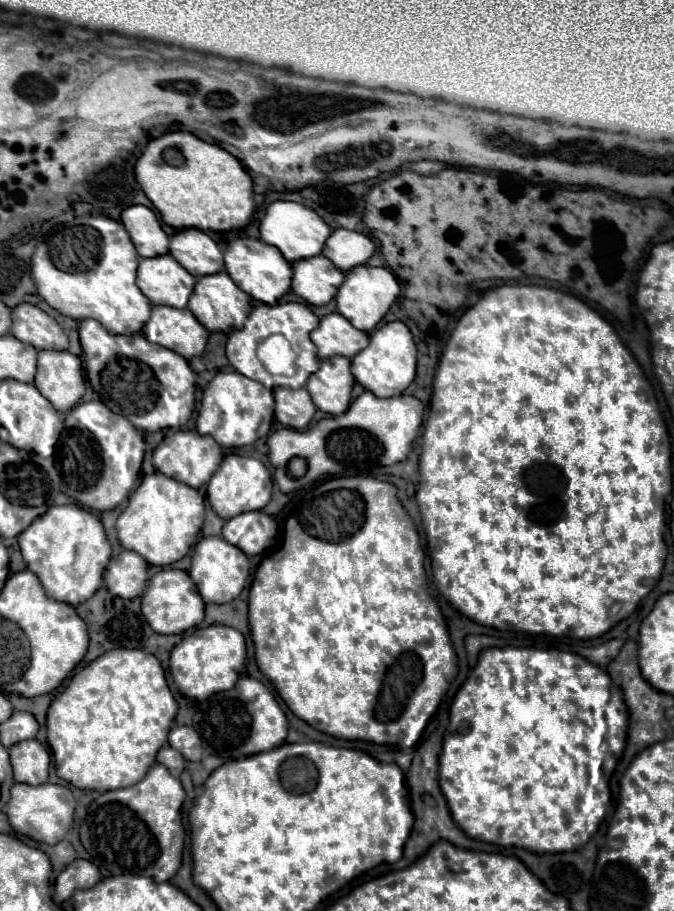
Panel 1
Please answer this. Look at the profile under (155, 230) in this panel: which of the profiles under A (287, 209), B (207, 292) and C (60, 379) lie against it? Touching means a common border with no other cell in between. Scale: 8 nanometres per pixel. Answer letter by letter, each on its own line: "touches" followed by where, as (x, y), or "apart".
A: apart
B: apart
C: apart

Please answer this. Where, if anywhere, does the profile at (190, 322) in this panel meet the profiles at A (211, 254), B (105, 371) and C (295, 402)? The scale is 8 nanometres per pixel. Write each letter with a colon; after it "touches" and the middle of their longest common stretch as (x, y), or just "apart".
A: apart
B: touches (163, 347)
C: apart

